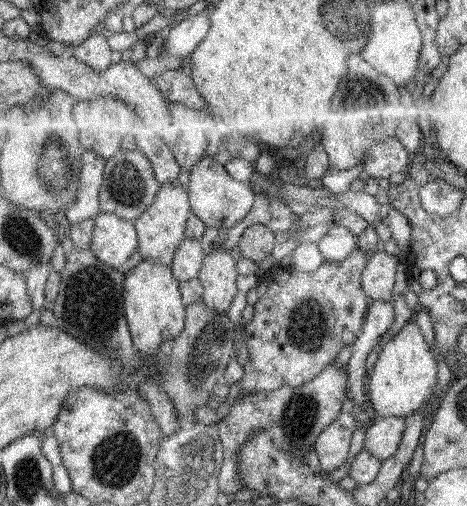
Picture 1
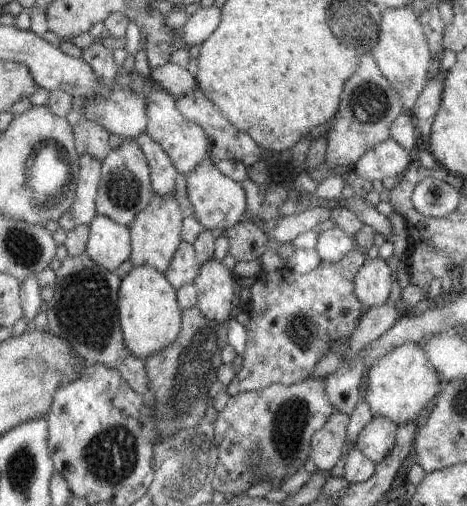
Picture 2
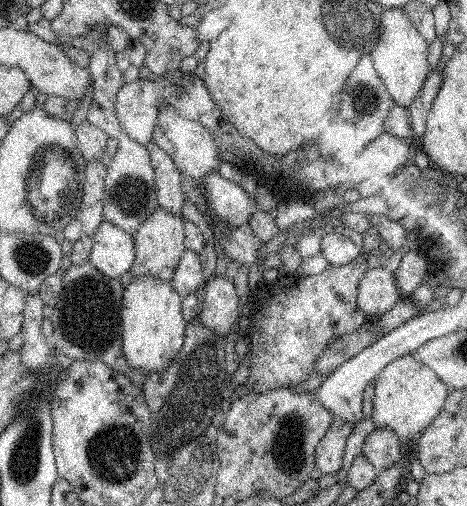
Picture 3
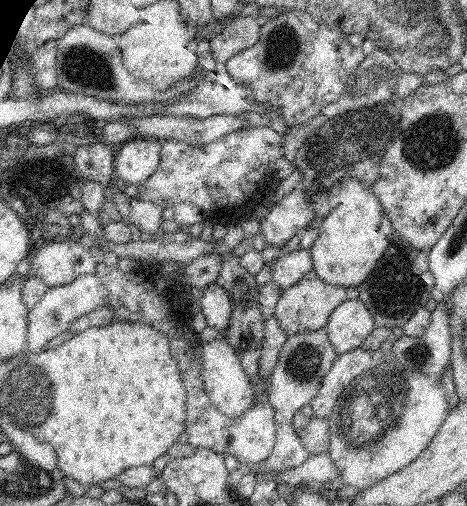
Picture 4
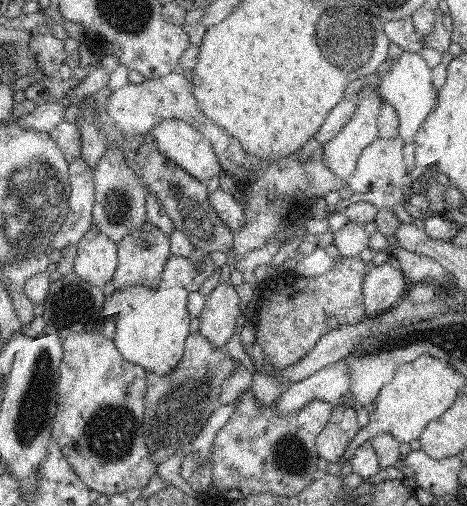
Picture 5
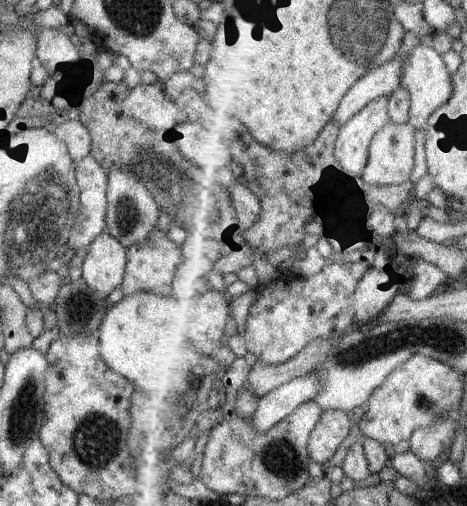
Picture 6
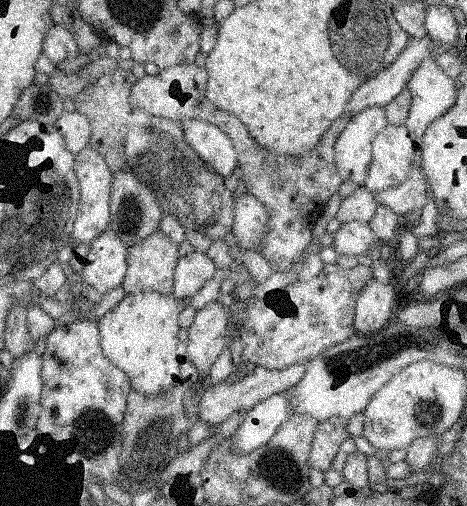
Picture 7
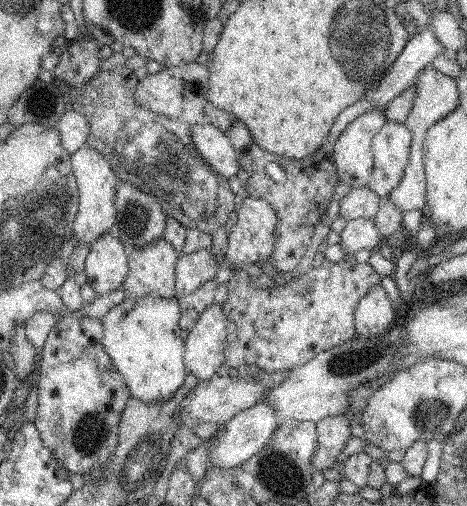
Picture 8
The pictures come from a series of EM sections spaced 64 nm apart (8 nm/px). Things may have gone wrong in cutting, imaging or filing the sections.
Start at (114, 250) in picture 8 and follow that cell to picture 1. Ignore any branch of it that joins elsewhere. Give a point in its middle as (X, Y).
(113, 240)

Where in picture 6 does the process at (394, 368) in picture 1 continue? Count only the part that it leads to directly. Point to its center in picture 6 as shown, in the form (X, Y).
(415, 395)

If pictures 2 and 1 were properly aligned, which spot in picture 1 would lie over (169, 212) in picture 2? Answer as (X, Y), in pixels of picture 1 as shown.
(174, 211)

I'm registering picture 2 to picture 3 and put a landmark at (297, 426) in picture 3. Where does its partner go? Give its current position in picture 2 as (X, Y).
(293, 421)

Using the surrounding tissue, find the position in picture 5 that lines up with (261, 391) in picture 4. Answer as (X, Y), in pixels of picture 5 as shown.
(141, 152)

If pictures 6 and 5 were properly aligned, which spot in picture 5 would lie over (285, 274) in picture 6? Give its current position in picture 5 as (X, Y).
(294, 275)

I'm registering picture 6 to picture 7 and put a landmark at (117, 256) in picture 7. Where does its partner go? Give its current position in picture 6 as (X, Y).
(116, 262)

